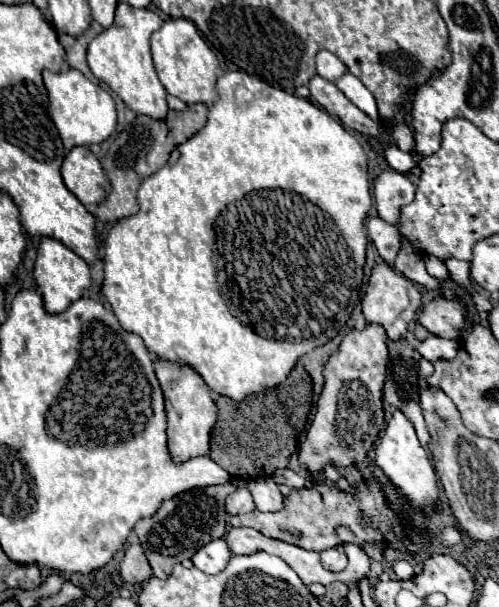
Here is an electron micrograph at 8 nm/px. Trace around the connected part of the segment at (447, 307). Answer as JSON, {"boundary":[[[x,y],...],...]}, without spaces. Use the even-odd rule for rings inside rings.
{"boundary":[[[435,297],[423,307],[419,323],[437,337],[459,339],[465,329],[465,315],[467,309],[459,297]]]}

